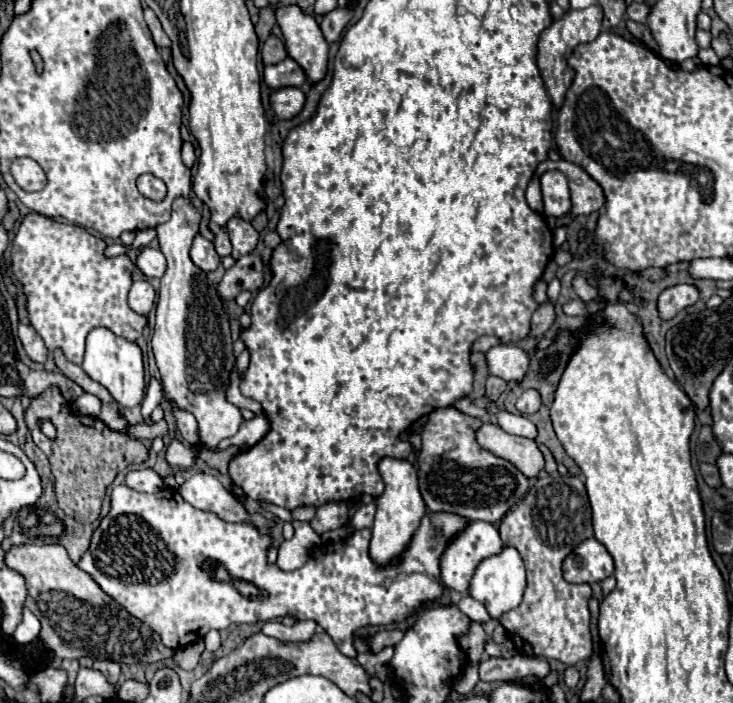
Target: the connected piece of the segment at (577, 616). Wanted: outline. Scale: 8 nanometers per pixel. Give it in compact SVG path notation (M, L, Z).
M544 474L536 480L536 484L528 490L528 494L520 500L520 504L510 510L500 522L500 538L506 546L514 546L526 566L526 590L520 606L512 608L500 618L500 624L506 628L510 640L516 644L518 652L526 656L544 656L552 660L560 660L566 666L572 666L580 660L588 660L592 656L592 636L590 636L590 612L588 600L592 590L588 584L570 584L562 578L562 560L574 550L576 544L592 538L592 510L588 502L588 494L584 482L576 476L560 476Z

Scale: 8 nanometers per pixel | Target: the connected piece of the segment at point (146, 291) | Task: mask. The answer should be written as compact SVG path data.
M138 280L132 284L130 288L130 294L128 294L128 304L130 308L140 314L140 316L148 316L150 310L152 310L152 304L154 304L154 290L152 286L146 282L146 280Z

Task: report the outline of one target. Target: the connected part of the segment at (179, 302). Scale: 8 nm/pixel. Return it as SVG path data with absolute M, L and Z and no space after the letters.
M180 196L172 204L172 218L156 228L160 250L168 260L168 268L160 280L152 348L162 374L164 396L196 416L200 438L212 448L220 440L234 436L244 418L240 408L226 400L230 374L236 364L228 314L216 294L216 284L208 280L188 254L192 240L198 234L200 218L202 216L192 202Z

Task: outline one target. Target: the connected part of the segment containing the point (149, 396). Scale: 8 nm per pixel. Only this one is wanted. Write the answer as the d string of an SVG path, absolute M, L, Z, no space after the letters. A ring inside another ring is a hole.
M150 380L148 390L146 390L146 396L142 400L142 418L144 418L144 422L148 426L154 424L152 418L150 418L150 414L160 404L160 400L162 400L162 388L160 388L160 384L158 384L158 380Z

